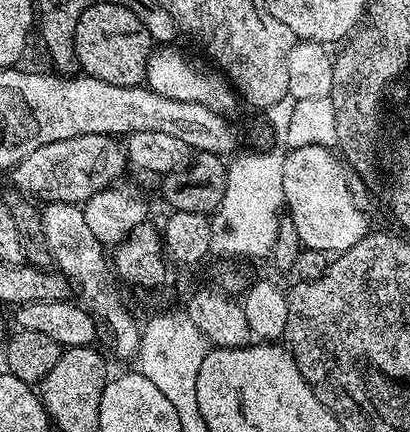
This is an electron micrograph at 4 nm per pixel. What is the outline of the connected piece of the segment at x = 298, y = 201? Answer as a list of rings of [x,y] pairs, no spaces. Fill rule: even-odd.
[[[321,145],[292,148],[284,156],[284,199],[286,212],[297,227],[300,242],[306,248],[338,255],[353,247],[368,233],[369,225],[359,210],[360,202],[351,193],[349,177],[339,166],[340,158]]]

